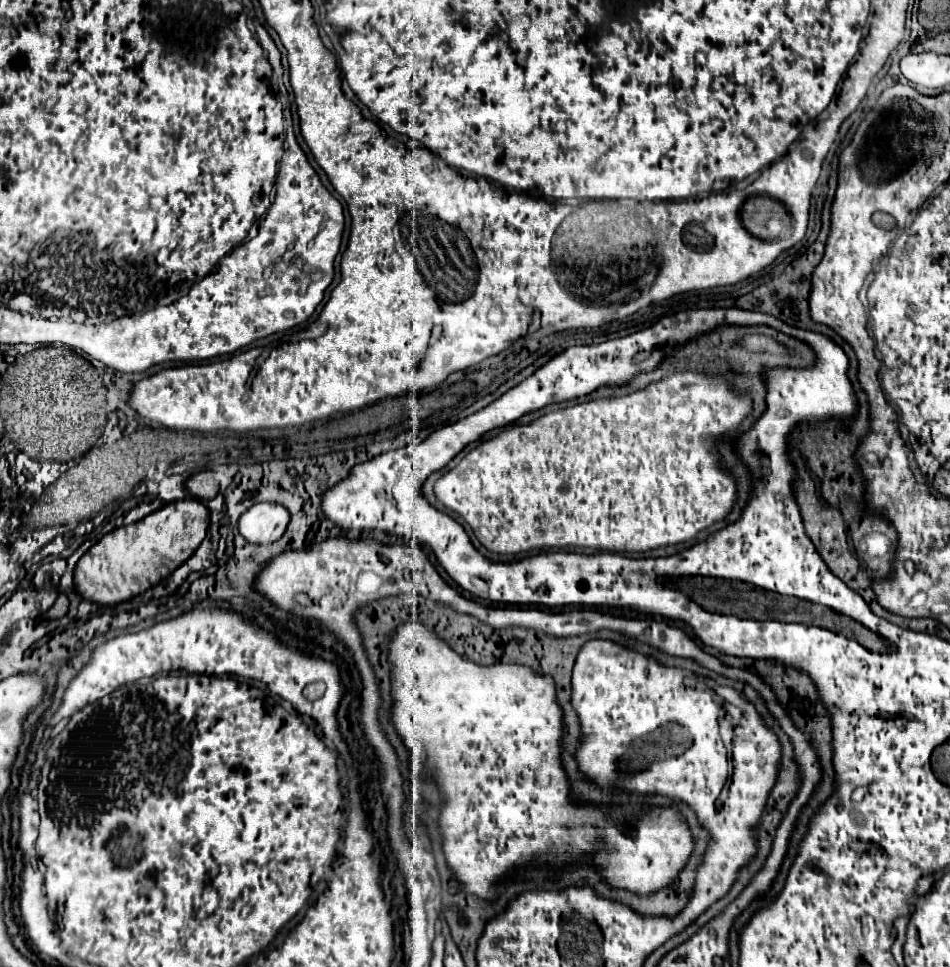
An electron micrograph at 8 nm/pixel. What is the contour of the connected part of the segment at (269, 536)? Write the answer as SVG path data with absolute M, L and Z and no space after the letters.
M255 503L239 519L239 531L249 543L277 541L289 523L289 511L279 503Z

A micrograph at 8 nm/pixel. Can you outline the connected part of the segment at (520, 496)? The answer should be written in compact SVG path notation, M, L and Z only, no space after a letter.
M675 373L669 377L669 381L659 381L643 391L625 395L625 397L613 397L613 399L603 399L603 401L589 401L581 403L563 411L553 411L543 415L541 419L529 423L529 425L517 425L511 427L497 437L485 441L483 445L475 447L469 455L461 459L461 463L451 469L447 475L443 475L435 483L435 495L437 499L447 507L457 511L473 529L475 537L495 553L525 553L525 551L537 551L545 547L591 547L597 551L611 551L618 553L641 553L641 551L651 551L661 545L675 545L687 539L693 539L701 529L713 525L715 521L723 519L733 503L735 503L735 481L729 477L725 471L721 471L715 465L717 453L713 443L707 443L707 437L717 437L721 433L733 433L739 423L745 419L747 411L751 409L751 399L747 395L737 395L733 389L723 383L721 379L711 379L705 375L695 375L695 373Z

